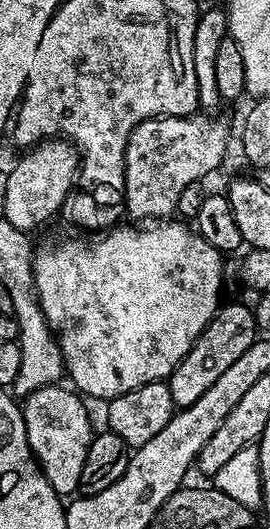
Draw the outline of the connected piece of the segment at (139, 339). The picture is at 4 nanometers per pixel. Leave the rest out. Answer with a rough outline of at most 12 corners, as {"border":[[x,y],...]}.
{"border":[[175,222],[34,253],[70,383],[166,381],[221,307]]}

